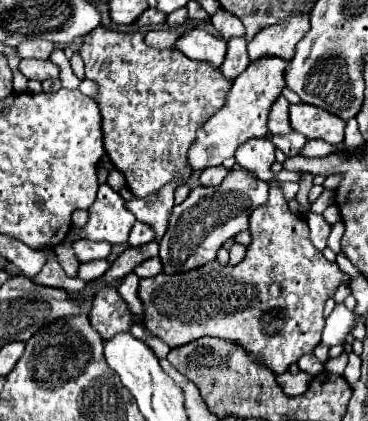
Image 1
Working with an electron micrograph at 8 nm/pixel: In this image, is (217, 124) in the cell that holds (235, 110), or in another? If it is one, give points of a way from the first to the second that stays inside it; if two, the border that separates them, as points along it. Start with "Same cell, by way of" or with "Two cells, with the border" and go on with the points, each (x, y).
Same cell, by way of (227, 117)

